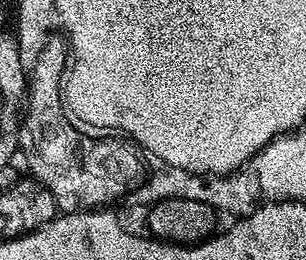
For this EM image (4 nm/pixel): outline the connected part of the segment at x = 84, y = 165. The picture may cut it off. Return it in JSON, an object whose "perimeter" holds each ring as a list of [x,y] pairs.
{"perimeter":[[[51,36],[41,59],[29,73],[29,92],[22,114],[19,148],[31,168],[30,176],[53,195],[63,213],[83,213],[87,209],[107,209],[130,194],[144,176],[144,158],[134,141],[123,135],[92,135],[73,127],[63,110],[59,90],[69,64],[69,53],[60,38]]]}

